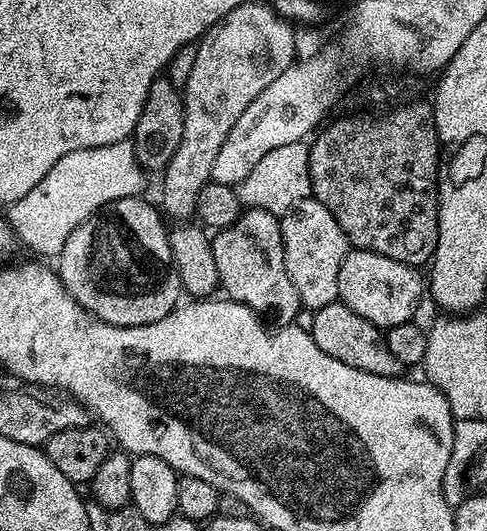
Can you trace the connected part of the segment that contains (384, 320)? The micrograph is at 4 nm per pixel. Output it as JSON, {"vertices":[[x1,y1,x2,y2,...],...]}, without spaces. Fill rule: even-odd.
{"vertices":[[350,250,343,265,339,265,340,302,355,309,355,313,359,313,359,317,367,317,367,321,371,321,379,328,388,329,395,325,403,325,416,316,413,314,417,311,417,302,421,299,421,291,423,295,423,279,422,276,420,279,417,274,419,274,418,268,408,267,399,261,391,261,391,257,383,257,379,253,370,251]]}

